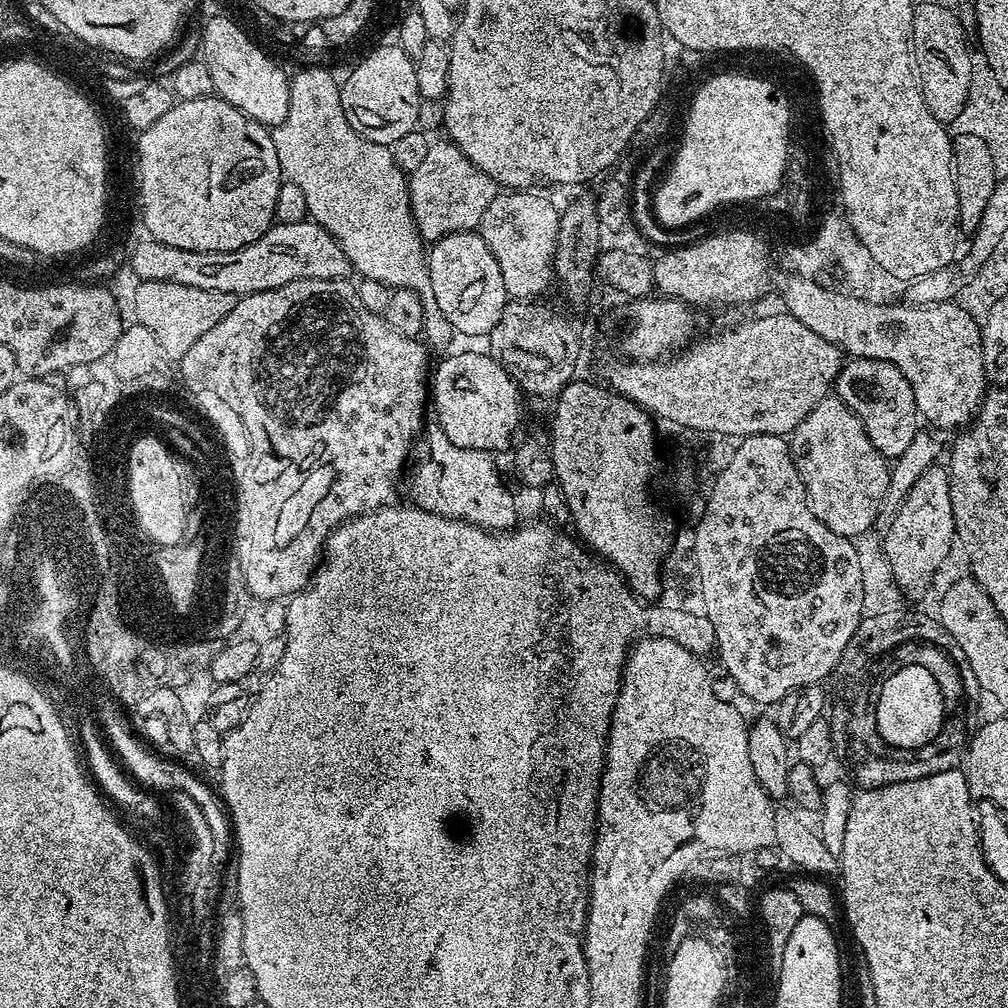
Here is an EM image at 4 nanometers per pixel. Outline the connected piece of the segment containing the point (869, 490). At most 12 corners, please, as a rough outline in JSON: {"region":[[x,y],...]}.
{"region":[[830,394],[790,433],[822,526],[871,529],[890,464]]}

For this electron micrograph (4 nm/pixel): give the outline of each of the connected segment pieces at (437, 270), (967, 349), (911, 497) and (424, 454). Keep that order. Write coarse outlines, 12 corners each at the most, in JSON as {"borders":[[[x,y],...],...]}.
{"borders":[[[479,231],[435,241],[430,290],[453,333],[488,338],[510,301]],[[802,270],[787,311],[851,357],[898,366],[931,427],[982,390],[950,302],[872,303]],[[948,470],[914,482],[884,538],[917,594],[955,535]],[[423,433],[406,476],[415,507],[500,532],[493,453]]]}

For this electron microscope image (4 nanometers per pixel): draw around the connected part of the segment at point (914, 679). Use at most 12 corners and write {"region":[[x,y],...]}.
{"region":[[924,662],[881,681],[877,732],[916,749],[946,723],[942,690]]}

